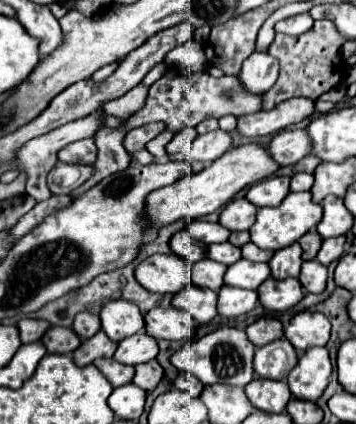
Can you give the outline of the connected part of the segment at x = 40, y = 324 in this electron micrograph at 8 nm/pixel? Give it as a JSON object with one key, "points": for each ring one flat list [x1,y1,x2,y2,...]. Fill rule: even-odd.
{"points":[[23,318,17,324,19,332,21,332,21,342,23,344,31,344,41,340,41,336,45,334,45,330,49,328,49,322,45,320,33,320,33,318]]}

